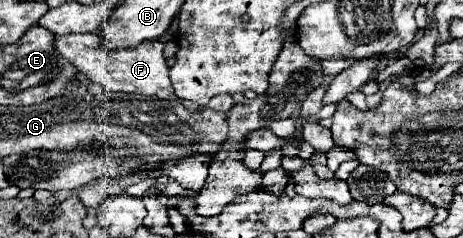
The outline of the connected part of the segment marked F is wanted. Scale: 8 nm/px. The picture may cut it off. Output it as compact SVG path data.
M66 34L66 36L56 36L54 46L66 60L70 60L82 74L86 74L92 82L100 84L104 90L126 92L126 94L142 92L154 98L174 98L172 82L168 78L168 64L164 62L160 40L142 42L134 50L110 52L102 48L102 38L96 34Z

